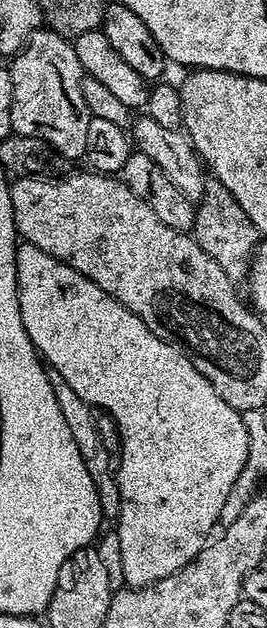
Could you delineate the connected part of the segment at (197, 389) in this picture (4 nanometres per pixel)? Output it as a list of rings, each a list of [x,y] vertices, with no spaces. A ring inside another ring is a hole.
[[[27,242],[21,243],[16,250],[16,293],[22,310],[22,326],[26,326],[30,342],[46,361],[47,367],[55,375],[66,378],[70,390],[74,390],[74,394],[78,394],[78,398],[92,405],[93,409],[101,413],[109,412],[120,427],[120,456],[118,452],[116,468],[116,481],[120,491],[120,514],[115,524],[117,523],[116,540],[120,543],[120,568],[124,571],[123,583],[130,588],[145,588],[148,584],[154,584],[182,570],[182,566],[189,564],[203,550],[205,544],[209,543],[213,535],[212,527],[216,528],[220,523],[219,515],[222,513],[226,498],[231,494],[231,488],[238,481],[243,468],[247,466],[248,440],[241,413],[226,402],[222,402],[214,386],[210,386],[210,382],[193,366],[190,358],[186,358],[186,354],[170,346],[170,342],[155,336],[134,313],[126,310],[126,306],[122,306],[113,296],[106,294],[106,290],[97,286],[89,276],[83,276],[78,270],[58,262],[58,258],[38,250],[38,246]]]

